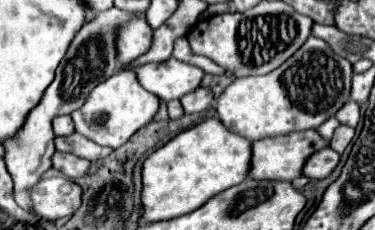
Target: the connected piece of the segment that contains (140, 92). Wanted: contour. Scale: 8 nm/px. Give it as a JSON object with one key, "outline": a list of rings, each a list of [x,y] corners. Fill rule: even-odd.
{"outline":[[[130,70],[116,72],[114,76],[106,78],[102,84],[98,84],[86,98],[86,104],[78,108],[78,112],[72,114],[76,132],[94,140],[100,146],[110,146],[110,148],[120,148],[138,128],[148,124],[156,110],[158,110],[158,96],[146,92],[138,80],[136,74]]]}

